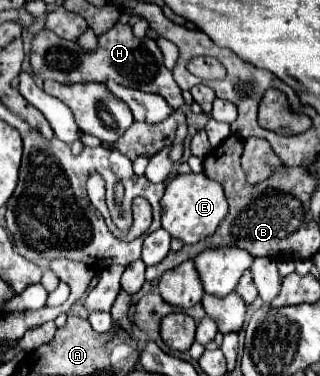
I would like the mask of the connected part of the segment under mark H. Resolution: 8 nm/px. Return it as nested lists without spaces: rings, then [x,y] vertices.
[[[117,23],[111,27],[103,37],[99,37],[99,45],[93,51],[75,51],[71,49],[71,41],[57,37],[53,31],[43,29],[35,35],[33,47],[31,47],[31,65],[33,73],[37,77],[53,79],[59,83],[105,83],[105,81],[117,81],[127,87],[137,87],[141,91],[159,93],[167,99],[167,103],[173,109],[179,109],[185,105],[181,89],[175,85],[173,71],[169,71],[163,63],[163,53],[155,39],[149,37],[135,37],[129,23]]]

